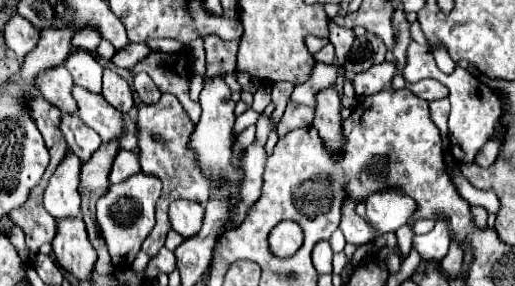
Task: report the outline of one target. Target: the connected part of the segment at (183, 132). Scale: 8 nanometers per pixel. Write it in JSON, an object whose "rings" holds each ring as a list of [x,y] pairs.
{"rings":[[[161,95],[159,103],[155,105],[139,105],[139,163],[141,171],[157,177],[163,183],[161,199],[157,203],[157,225],[149,233],[143,243],[143,251],[151,257],[159,253],[165,243],[165,235],[171,229],[167,209],[175,199],[187,199],[198,203],[205,203],[209,199],[209,179],[203,173],[197,157],[189,149],[189,139],[195,129],[195,123],[189,119],[185,109],[181,107],[179,99],[173,95]]]}

